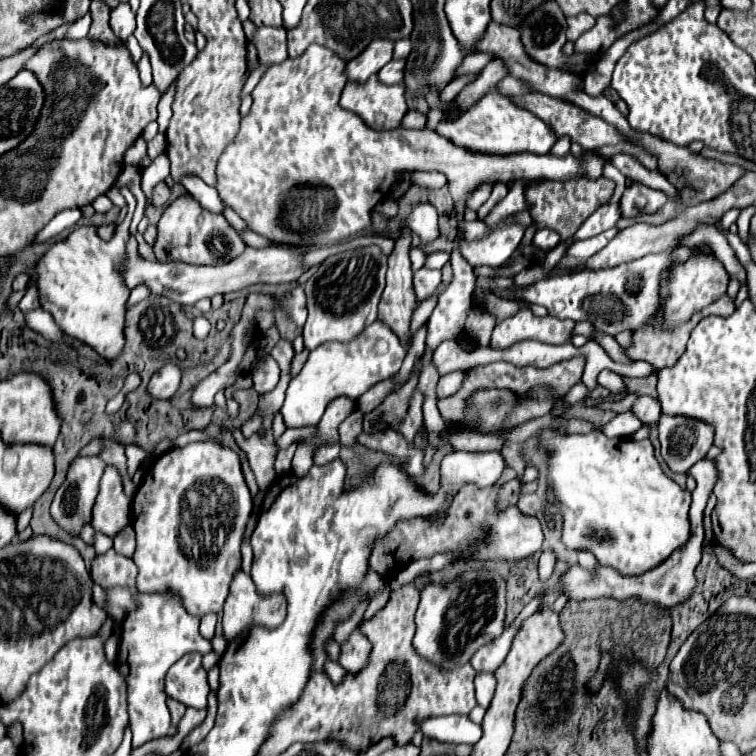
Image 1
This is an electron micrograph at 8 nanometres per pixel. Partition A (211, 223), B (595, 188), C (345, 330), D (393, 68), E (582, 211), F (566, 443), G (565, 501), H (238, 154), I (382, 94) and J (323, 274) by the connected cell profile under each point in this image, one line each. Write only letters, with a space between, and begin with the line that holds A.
A
B E
C J
D
F G
H
I

